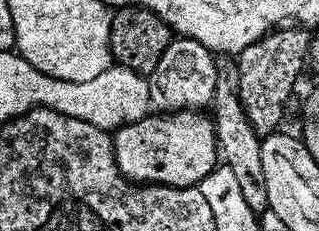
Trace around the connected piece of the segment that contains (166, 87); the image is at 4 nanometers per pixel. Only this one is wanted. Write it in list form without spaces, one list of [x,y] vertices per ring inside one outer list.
[[[174,37],[167,52],[159,59],[155,72],[147,78],[147,98],[158,111],[176,112],[179,110],[200,111],[213,101],[217,87],[218,59],[212,50],[208,50],[194,38]]]

